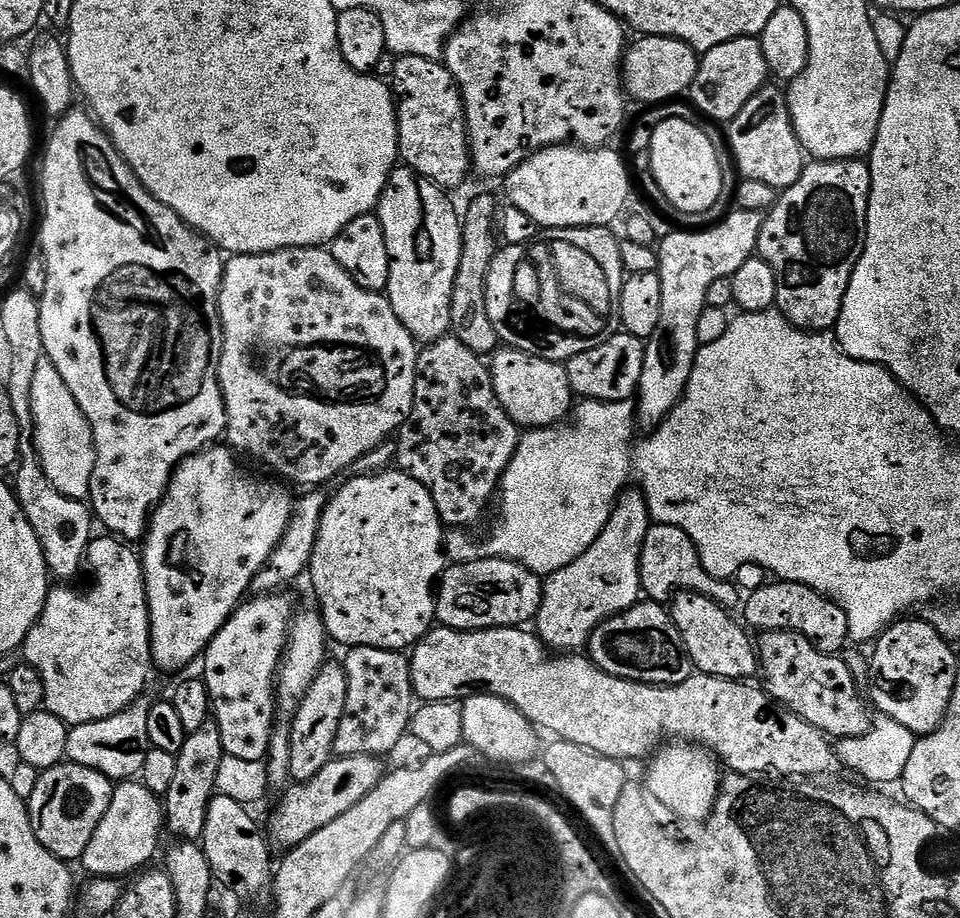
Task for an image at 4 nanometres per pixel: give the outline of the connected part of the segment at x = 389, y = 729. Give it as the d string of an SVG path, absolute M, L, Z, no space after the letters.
M348 648L346 654L348 657L342 660L344 669L346 670L346 678L348 685L346 686L346 710L342 714L342 722L338 722L338 734L334 738L333 753L337 757L342 756L378 756L381 758L387 757L387 752L392 752L400 744L400 739L403 736L407 737L410 732L412 722L412 713L414 711L414 693L412 691L412 666L409 657L403 651L391 652L390 650L382 650L381 648Z

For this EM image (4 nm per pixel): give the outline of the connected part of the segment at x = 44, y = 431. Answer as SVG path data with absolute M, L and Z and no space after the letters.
M47 358L41 360L32 375L31 405L34 447L41 473L62 494L87 501L92 464L96 461L92 431L74 394L70 394L66 382L62 382L58 370Z

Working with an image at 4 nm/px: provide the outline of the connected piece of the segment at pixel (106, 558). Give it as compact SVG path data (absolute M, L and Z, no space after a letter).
M97 535L88 546L87 567L92 567L92 589L75 592L72 586L56 586L48 593L42 614L22 645L23 659L42 674L44 708L66 725L98 722L126 710L141 699L148 668L152 664L152 635L149 632L148 599L144 567L135 547L111 535Z

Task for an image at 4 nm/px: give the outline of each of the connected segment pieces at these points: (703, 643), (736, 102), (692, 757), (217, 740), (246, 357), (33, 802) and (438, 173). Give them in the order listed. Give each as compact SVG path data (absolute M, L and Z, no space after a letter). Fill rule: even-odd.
M694 591L677 592L670 600L670 615L696 672L727 680L744 680L757 675L757 645L753 638L747 636L743 623L735 624L730 612L710 597L696 595Z
M754 36L734 38L700 56L698 74L690 89L690 100L697 113L704 115L705 112L712 120L731 122L740 113L742 106L746 106L754 94L761 92L769 80L766 54L762 54L759 39Z
M672 742L661 747L647 765L647 795L653 801L656 799L662 807L669 808L678 819L697 822L708 812L712 797L715 796L716 769L712 765L711 757L712 753L707 748L701 748L699 744Z
M209 718L202 726L198 726L198 730L189 732L182 750L176 756L178 766L170 790L166 790L162 797L166 828L173 832L173 837L199 841L202 826L206 824L206 810L216 792L218 766L222 766L224 756L222 734L218 734L215 720Z
M327 247L287 248L253 256L233 255L224 265L224 277L220 287L220 325L224 335L220 355L220 389L224 395L228 419L226 440L229 442L227 443L241 457L253 456L258 463L265 464L270 471L277 472L278 475L285 476L296 484L324 486L320 484L334 479L339 472L344 472L347 468L351 469L367 452L379 448L389 437L399 433L414 406L417 340L410 334L410 330L406 330L406 326L402 326L402 322L398 322L398 314L394 314L394 306L390 306L387 295L384 292L371 292L358 286L358 282L354 282L354 278L350 278L350 274L346 274L346 270L338 266L334 254ZM260 374L274 374L272 376L274 384L268 384Z
M61 762L53 768L43 769L38 786L34 786L34 794L26 801L38 842L59 860L79 861L86 846L90 846L90 838L94 838L94 830L98 830L98 822L102 822L106 810L110 810L113 787L108 777L86 766Z
M401 56L395 63L390 87L396 102L399 159L440 188L453 190L462 187L473 166L464 100L460 97L456 79L440 60Z

